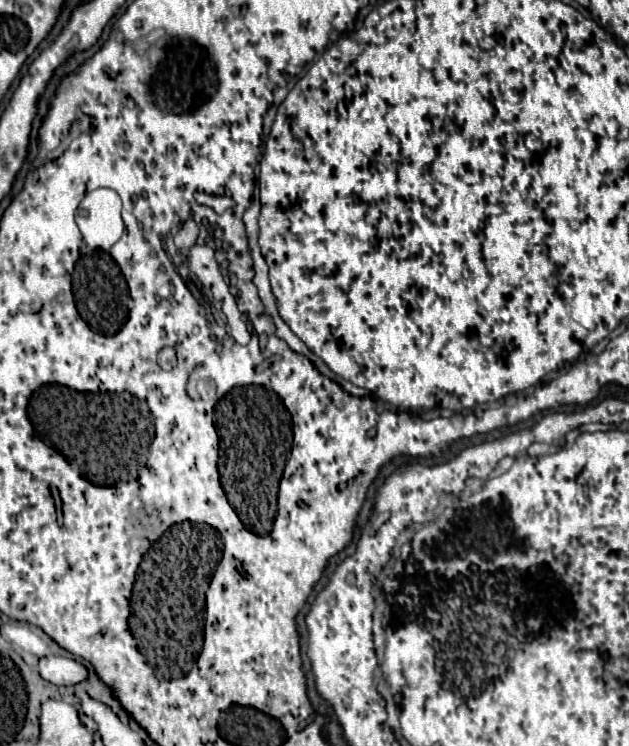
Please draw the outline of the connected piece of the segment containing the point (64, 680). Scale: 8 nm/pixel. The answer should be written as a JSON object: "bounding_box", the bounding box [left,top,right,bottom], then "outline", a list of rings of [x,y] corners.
{"bounding_box":[39,657,89,685],"outline":[[[43,657],[39,661],[39,673],[45,681],[53,685],[77,685],[89,677],[89,671],[83,663],[69,657]]]}

